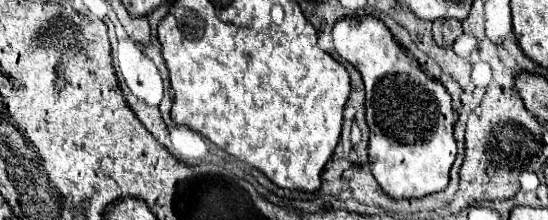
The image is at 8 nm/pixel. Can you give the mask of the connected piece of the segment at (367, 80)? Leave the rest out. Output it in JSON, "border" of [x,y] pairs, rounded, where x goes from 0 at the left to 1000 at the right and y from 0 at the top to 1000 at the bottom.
{"border":[[[631,73],[606,127],[613,236],[635,273],[657,336],[668,391],[668,555],[675,582],[672,755],[693,855],[715,900],[770,900],[803,873],[818,845],[818,782],[832,727],[832,645],[825,618],[828,509],[814,400],[752,300],[737,218],[715,173],[704,109],[682,73]]]}

